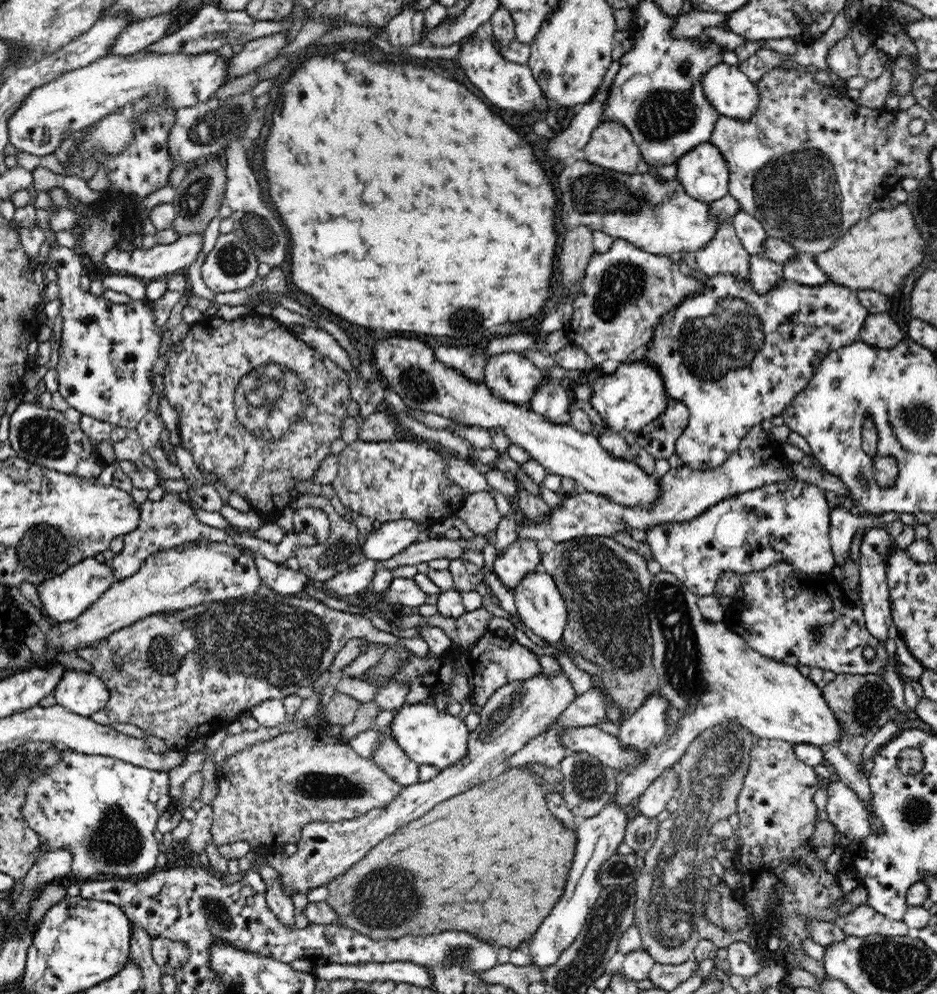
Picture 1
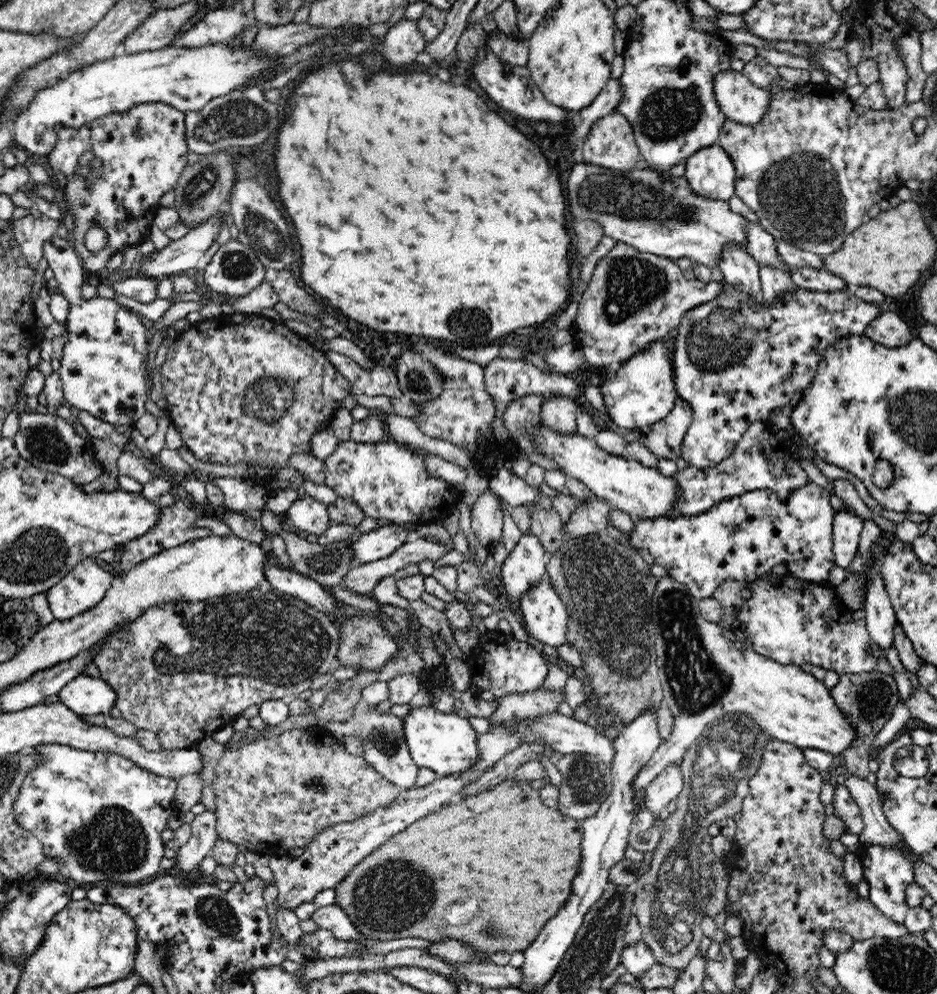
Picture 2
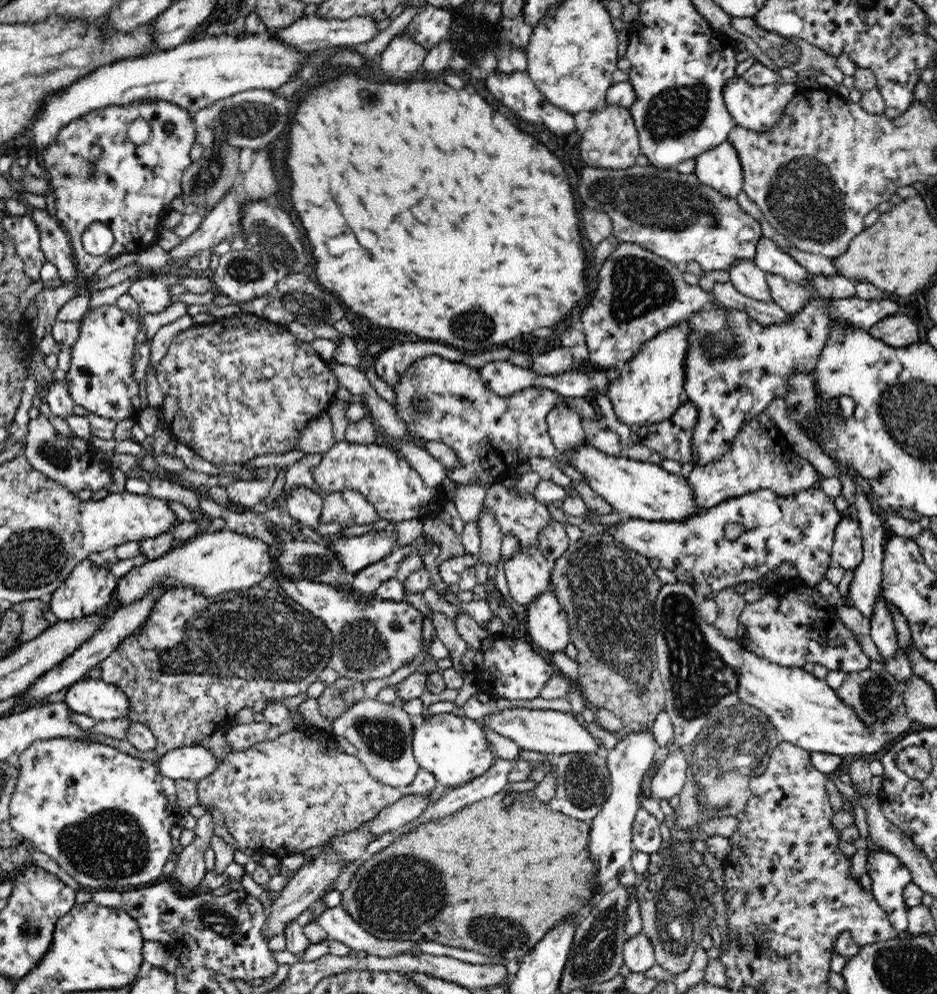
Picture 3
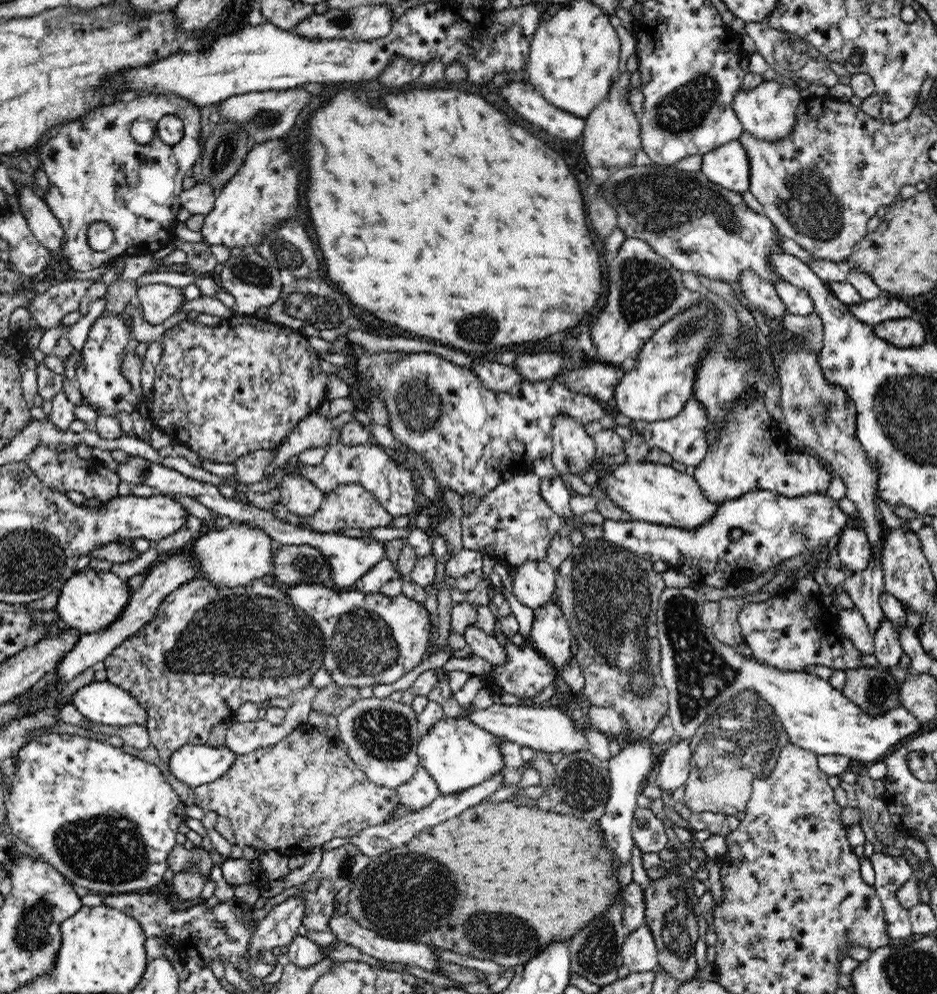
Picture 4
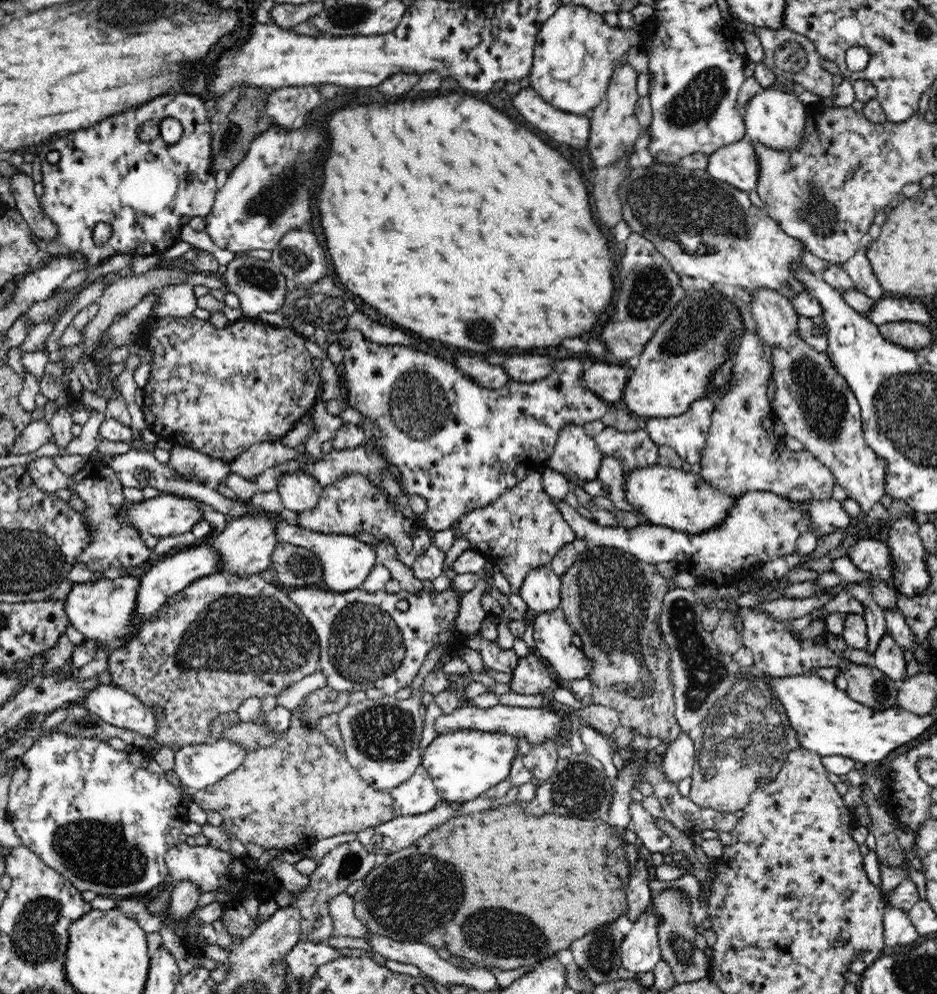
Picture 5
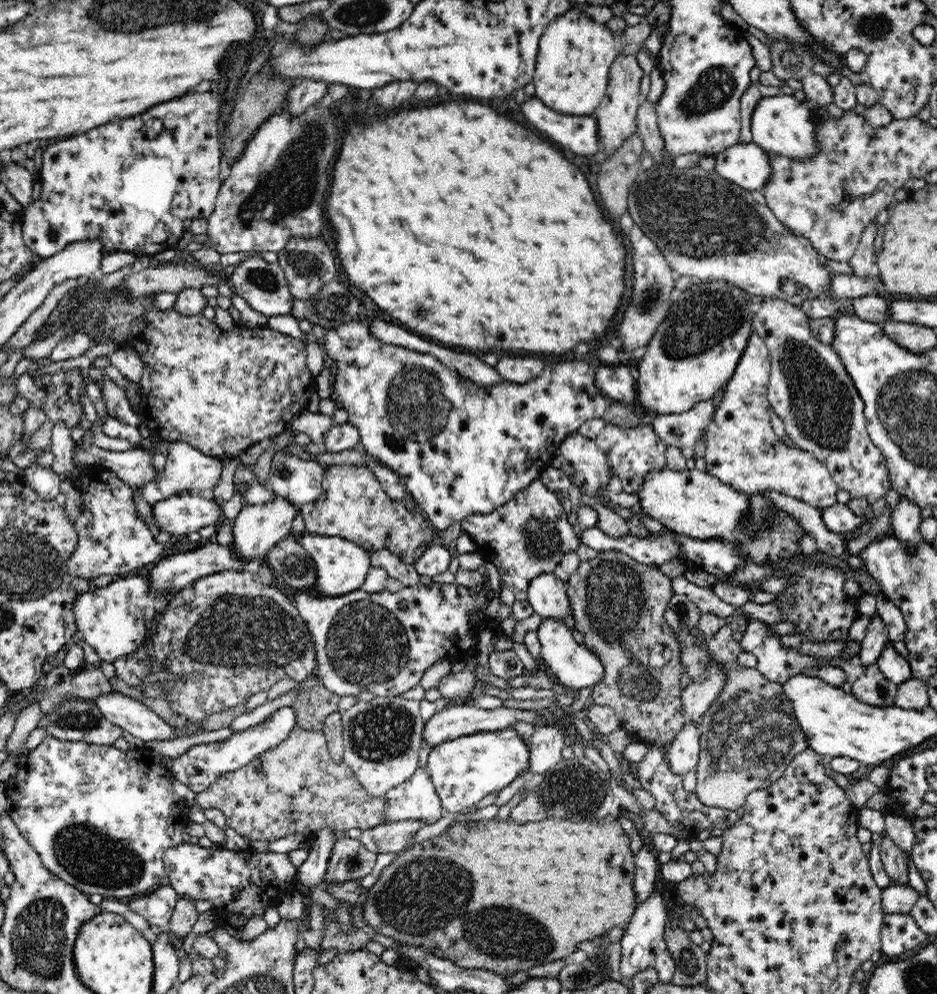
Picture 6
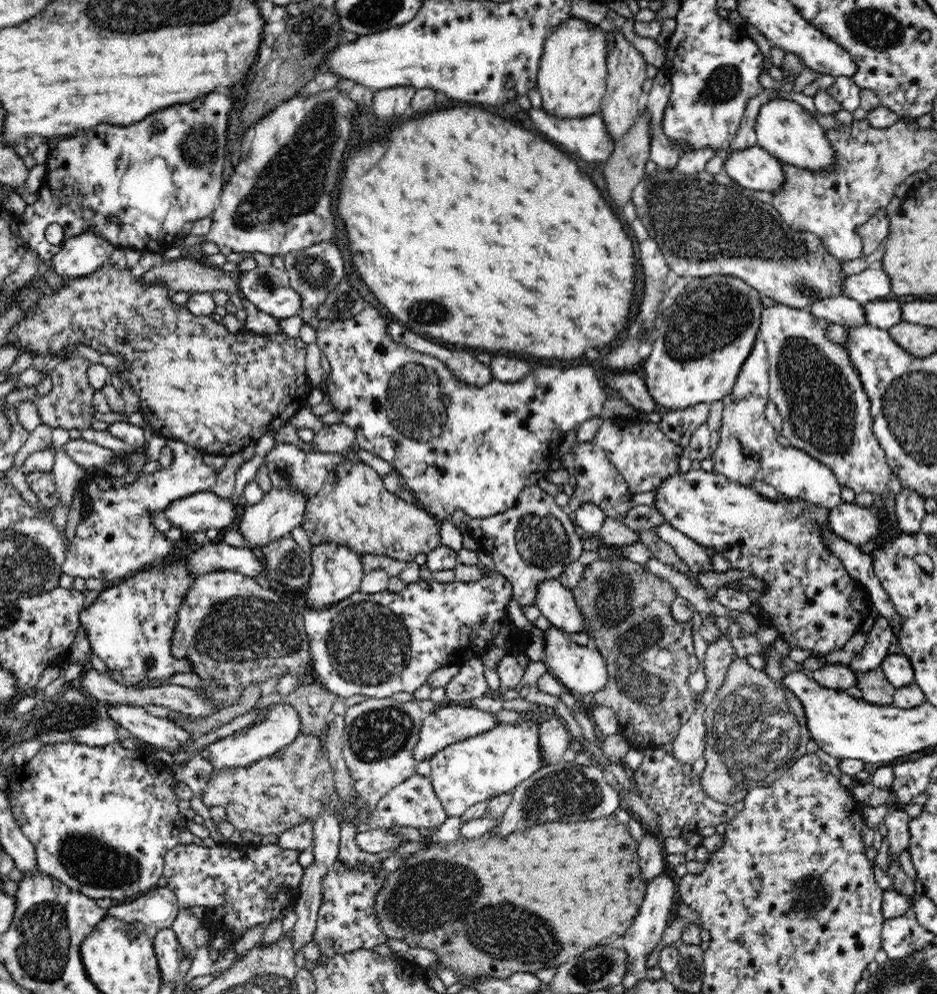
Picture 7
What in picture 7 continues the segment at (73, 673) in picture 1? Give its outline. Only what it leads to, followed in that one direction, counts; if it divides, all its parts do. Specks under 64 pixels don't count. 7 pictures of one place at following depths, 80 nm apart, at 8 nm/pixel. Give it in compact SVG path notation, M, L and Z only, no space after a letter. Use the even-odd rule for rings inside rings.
M119 702L105 704L110 720L144 743L162 747L166 751L176 751L191 738L188 732L174 725L169 718L154 716L143 706Z

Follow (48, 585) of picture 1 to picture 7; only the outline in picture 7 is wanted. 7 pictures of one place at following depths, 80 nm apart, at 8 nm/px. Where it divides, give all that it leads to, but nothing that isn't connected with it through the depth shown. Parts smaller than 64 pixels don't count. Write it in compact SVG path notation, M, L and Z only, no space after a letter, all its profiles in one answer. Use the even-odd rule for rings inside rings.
M172 560L157 562L144 568L137 575L131 575L113 582L110 587L104 587L91 604L82 606L78 616L80 626L83 628L82 632L85 633L84 636L86 636L93 654L98 655L98 658L101 658L108 668L122 672L122 676L132 686L144 678L166 680L174 672L192 672L192 665L188 663L188 659L176 660L170 653L170 644L172 644L170 636L172 636L172 630L176 624L178 606L180 606L186 590L192 586L192 582L194 582L194 578L188 577L184 565Z

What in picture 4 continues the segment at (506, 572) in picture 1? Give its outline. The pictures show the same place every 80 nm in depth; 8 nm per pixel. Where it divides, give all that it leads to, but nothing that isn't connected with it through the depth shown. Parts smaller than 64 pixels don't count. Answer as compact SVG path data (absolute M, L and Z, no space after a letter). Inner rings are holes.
M524 560L508 568L508 575L514 596L524 606L536 608L555 597L556 569L545 560Z

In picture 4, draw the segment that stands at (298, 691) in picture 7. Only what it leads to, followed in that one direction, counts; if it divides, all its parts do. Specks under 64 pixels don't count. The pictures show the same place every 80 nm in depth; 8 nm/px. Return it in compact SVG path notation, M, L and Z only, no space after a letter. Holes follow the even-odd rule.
M332 681L328 686L320 689L312 701L311 708L337 717L342 710L348 708L354 701L360 698L359 689L355 686L340 686Z

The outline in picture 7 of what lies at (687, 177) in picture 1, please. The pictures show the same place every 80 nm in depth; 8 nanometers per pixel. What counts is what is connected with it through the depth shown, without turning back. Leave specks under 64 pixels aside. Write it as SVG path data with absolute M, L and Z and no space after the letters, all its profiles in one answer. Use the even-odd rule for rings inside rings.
M758 144L744 148L744 150L734 150L734 152L727 152L725 155L721 155L724 157L722 172L728 175L735 184L744 188L753 191L763 190L766 193L770 193L778 190L782 186L782 182L784 182L780 161Z

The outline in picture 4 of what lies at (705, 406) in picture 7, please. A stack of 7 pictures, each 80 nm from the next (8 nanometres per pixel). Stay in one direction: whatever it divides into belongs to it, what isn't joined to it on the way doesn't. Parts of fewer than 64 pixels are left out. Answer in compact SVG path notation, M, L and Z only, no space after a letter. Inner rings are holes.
M690 398L684 409L680 410L680 414L666 420L647 423L641 436L644 437L650 448L660 448L664 452L668 452L672 460L677 460L685 465L696 466L704 460L708 450L708 445L706 445L708 421L706 421L706 418L708 418L708 415L706 415L703 405Z

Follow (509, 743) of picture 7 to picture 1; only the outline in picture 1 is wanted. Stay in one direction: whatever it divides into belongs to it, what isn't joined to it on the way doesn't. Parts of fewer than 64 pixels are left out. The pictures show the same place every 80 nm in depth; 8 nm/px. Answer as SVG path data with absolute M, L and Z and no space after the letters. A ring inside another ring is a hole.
M430 703L404 704L396 708L390 723L391 736L412 761L420 765L432 765L438 770L455 764L466 755L469 728L464 719L452 716L446 710L439 710Z

